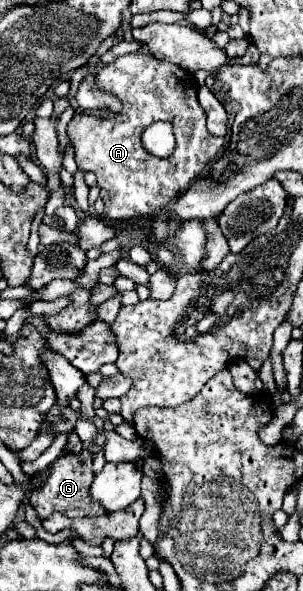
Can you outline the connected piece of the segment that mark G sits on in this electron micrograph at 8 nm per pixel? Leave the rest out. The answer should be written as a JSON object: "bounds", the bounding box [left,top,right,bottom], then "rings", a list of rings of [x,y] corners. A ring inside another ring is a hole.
{"bounds":[29,450,105,520],"rings":[[[83,450],[81,454],[63,454],[47,472],[47,478],[41,488],[35,488],[29,496],[29,504],[35,508],[37,516],[45,520],[53,512],[61,512],[69,518],[77,516],[101,516],[105,510],[89,498],[89,486],[93,482],[93,470],[91,470],[91,452]]]}

